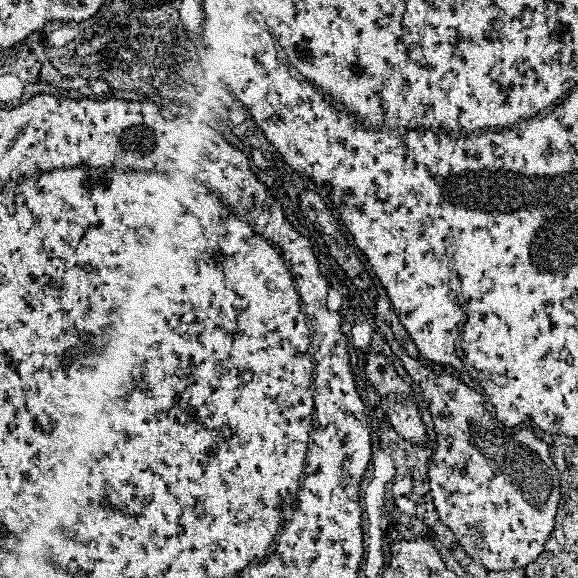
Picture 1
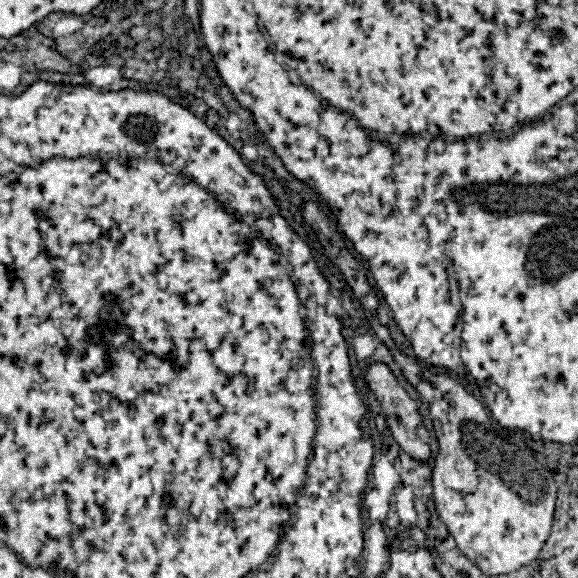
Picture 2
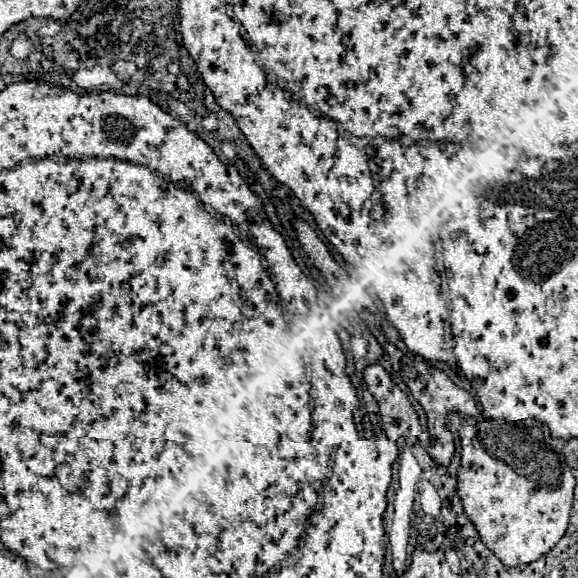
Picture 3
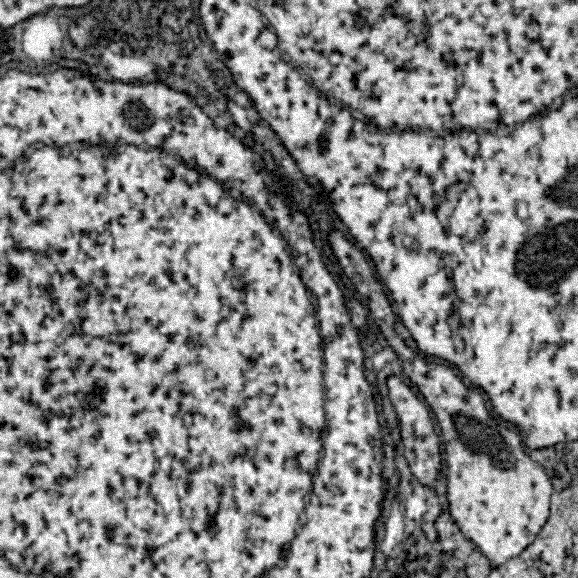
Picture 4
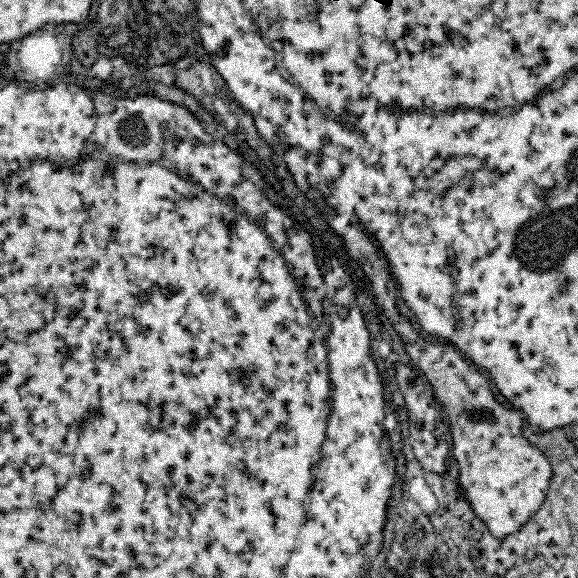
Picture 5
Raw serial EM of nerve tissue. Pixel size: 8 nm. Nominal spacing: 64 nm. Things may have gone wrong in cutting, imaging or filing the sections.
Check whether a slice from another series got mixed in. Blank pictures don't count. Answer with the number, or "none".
none

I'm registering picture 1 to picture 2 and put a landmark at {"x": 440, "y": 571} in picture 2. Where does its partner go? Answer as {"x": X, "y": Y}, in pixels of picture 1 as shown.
{"x": 442, "y": 565}

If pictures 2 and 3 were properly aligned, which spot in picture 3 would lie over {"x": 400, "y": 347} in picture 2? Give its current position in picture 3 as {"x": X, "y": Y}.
{"x": 390, "y": 343}

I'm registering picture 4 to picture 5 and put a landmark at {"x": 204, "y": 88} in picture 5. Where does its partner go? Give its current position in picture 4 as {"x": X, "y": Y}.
{"x": 207, "y": 70}

